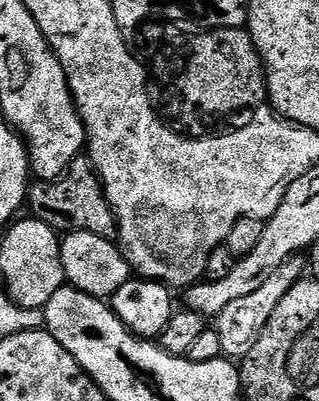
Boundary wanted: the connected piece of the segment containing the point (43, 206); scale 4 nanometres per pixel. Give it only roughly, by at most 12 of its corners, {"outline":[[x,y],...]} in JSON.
{"outline":[[86,156],[35,181],[33,217],[59,232],[111,240],[118,220]]}

